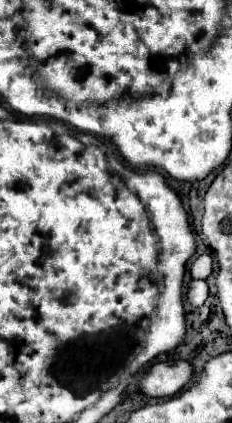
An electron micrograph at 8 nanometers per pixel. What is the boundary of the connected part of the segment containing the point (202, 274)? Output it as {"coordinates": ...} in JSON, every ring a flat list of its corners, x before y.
{"coordinates":[[202,254,200,258,194,260,192,268,190,268,190,274,192,278,198,278,198,280,206,280,214,270,214,260,210,254]]}

